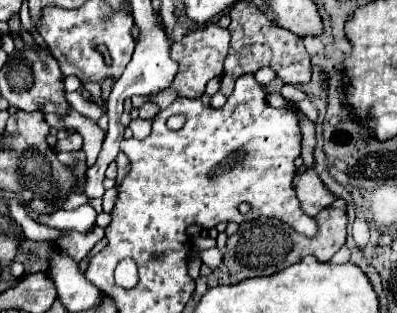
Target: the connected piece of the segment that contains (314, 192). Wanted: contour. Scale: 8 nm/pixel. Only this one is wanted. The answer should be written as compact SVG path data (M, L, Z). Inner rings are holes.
M303 170L293 178L293 188L297 192L297 200L301 204L301 210L307 216L315 216L321 208L329 206L335 196L323 186L315 170Z

